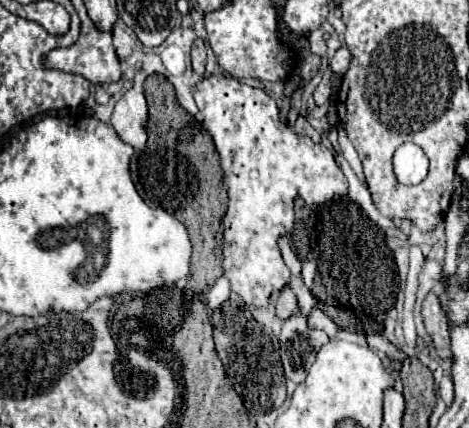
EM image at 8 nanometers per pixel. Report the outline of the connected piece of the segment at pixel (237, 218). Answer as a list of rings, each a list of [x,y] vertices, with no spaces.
[[[211,75],[193,87],[193,97],[205,117],[203,125],[211,133],[221,157],[223,181],[229,187],[229,203],[223,217],[223,275],[229,279],[231,291],[235,291],[245,301],[245,305],[265,307],[269,303],[269,297],[285,287],[291,277],[287,265],[283,263],[277,241],[279,237],[293,231],[293,199],[301,195],[307,203],[320,208],[329,201],[347,195],[347,179],[337,167],[333,153],[325,145],[313,143],[311,137],[295,135],[279,119],[277,103],[263,89],[241,85],[233,77]]]

